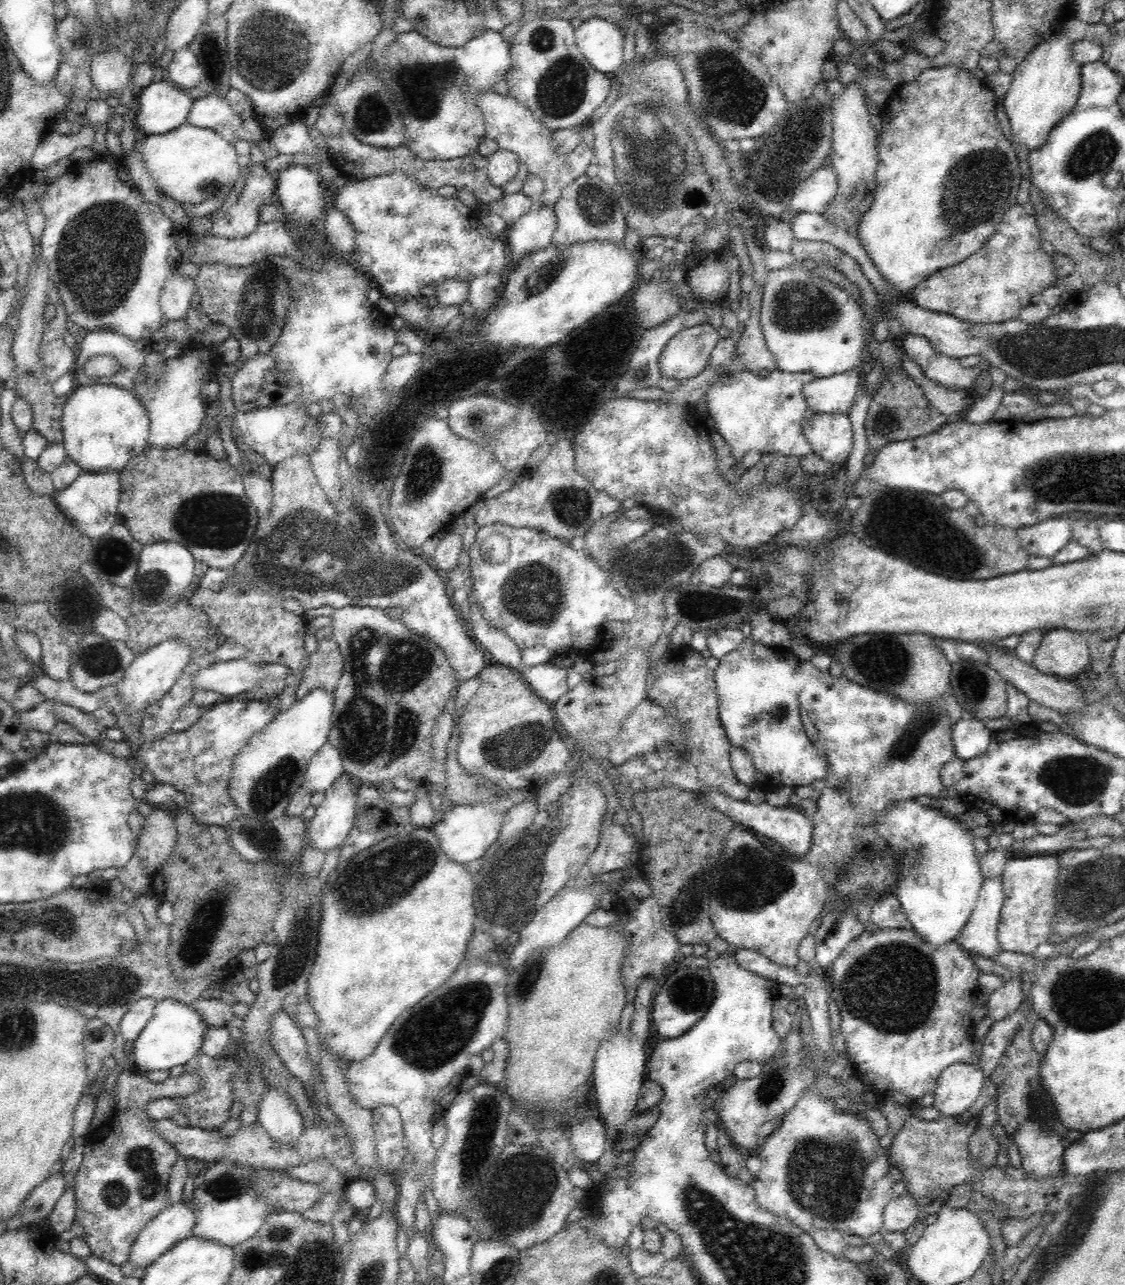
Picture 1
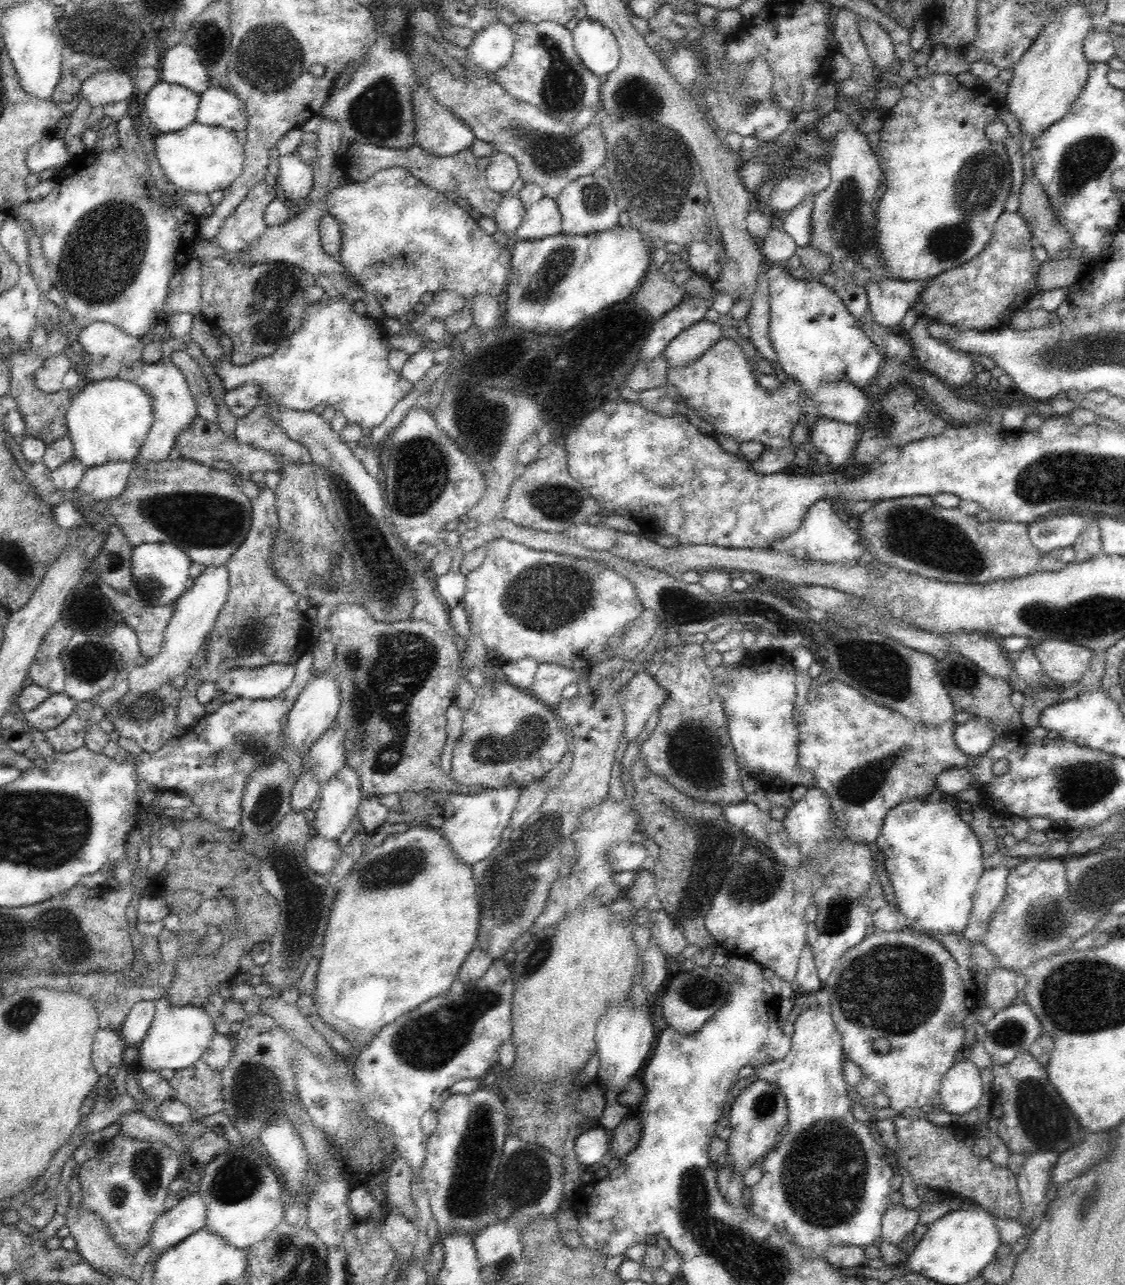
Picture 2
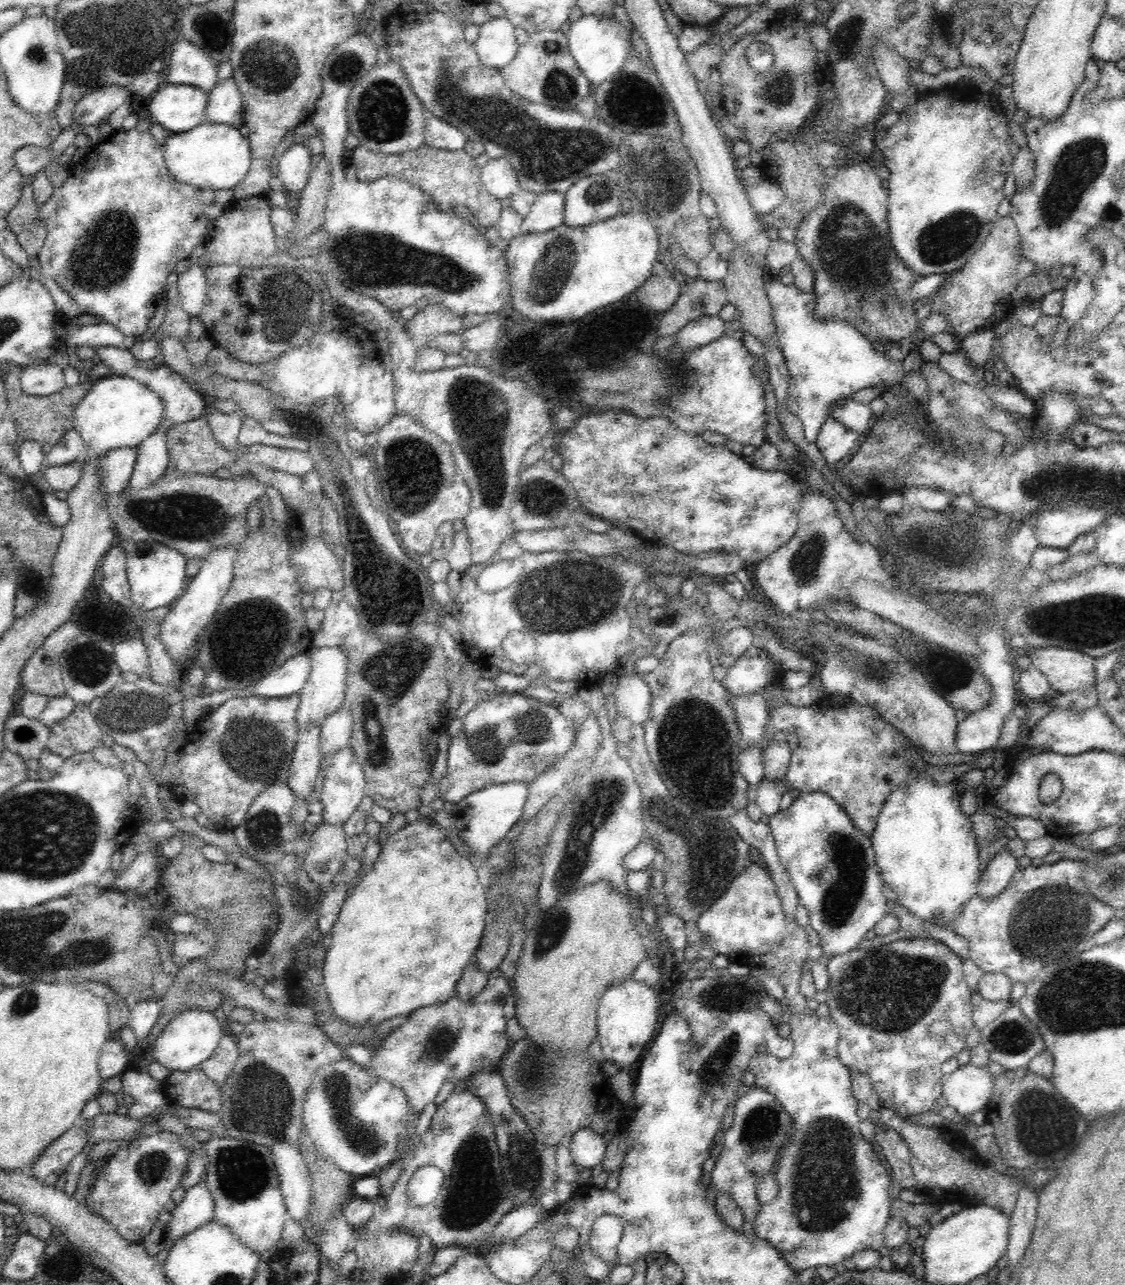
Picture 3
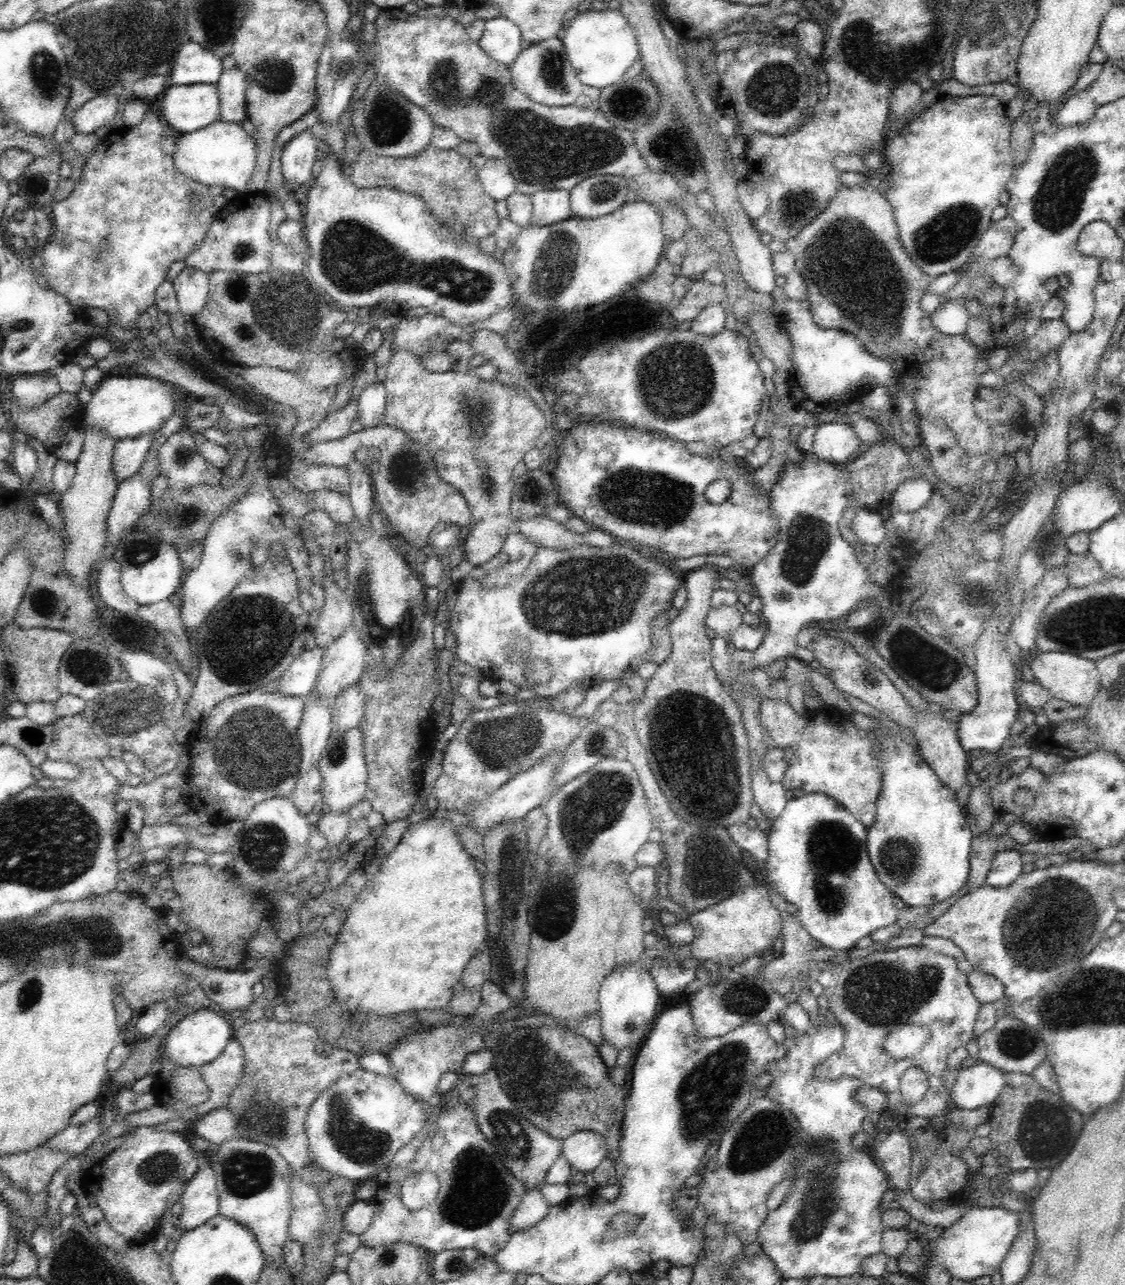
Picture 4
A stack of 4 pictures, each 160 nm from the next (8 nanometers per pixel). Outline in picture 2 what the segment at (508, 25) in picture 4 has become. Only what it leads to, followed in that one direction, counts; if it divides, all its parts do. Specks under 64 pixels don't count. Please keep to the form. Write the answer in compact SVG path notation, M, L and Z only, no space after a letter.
M496 23L476 34L471 46L466 48L465 60L460 62L476 74L495 73L510 60L514 42L515 34L511 28Z

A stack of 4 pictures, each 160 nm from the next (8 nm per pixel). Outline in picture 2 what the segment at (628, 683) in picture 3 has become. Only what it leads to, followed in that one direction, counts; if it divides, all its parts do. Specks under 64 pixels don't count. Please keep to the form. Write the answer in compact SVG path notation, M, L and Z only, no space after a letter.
M645 667L644 670L638 670L630 680L630 688L628 688L623 700L625 718L623 736L626 737L628 743L618 745L615 752L615 758L618 758L618 762L622 762L629 743L640 741L645 737L644 726L653 711L653 705L659 704L660 699L664 697L662 688L654 680L654 677L648 675Z

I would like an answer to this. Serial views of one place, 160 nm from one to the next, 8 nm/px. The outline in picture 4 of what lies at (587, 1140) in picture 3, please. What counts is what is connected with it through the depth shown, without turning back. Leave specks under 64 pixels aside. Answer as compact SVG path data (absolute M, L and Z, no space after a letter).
M594 1131L574 1132L563 1140L562 1154L575 1172L592 1172L609 1153L606 1139Z

